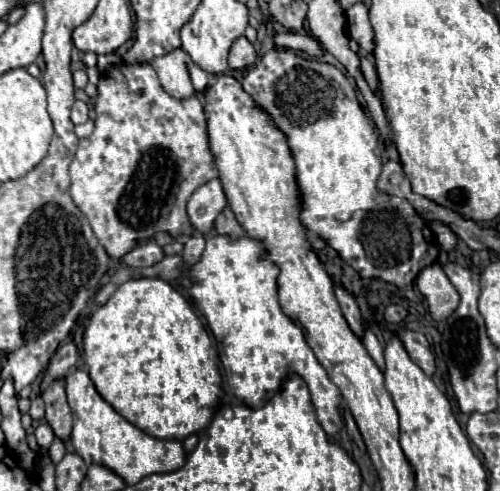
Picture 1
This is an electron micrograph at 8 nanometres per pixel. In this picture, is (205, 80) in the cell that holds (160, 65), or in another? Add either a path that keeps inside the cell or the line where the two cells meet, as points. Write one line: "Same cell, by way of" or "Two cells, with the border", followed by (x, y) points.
Two cells, with the border (190, 60), (188, 62), (188, 72), (190, 73), (190, 78), (192, 81), (192, 86), (195, 90), (195, 95)

